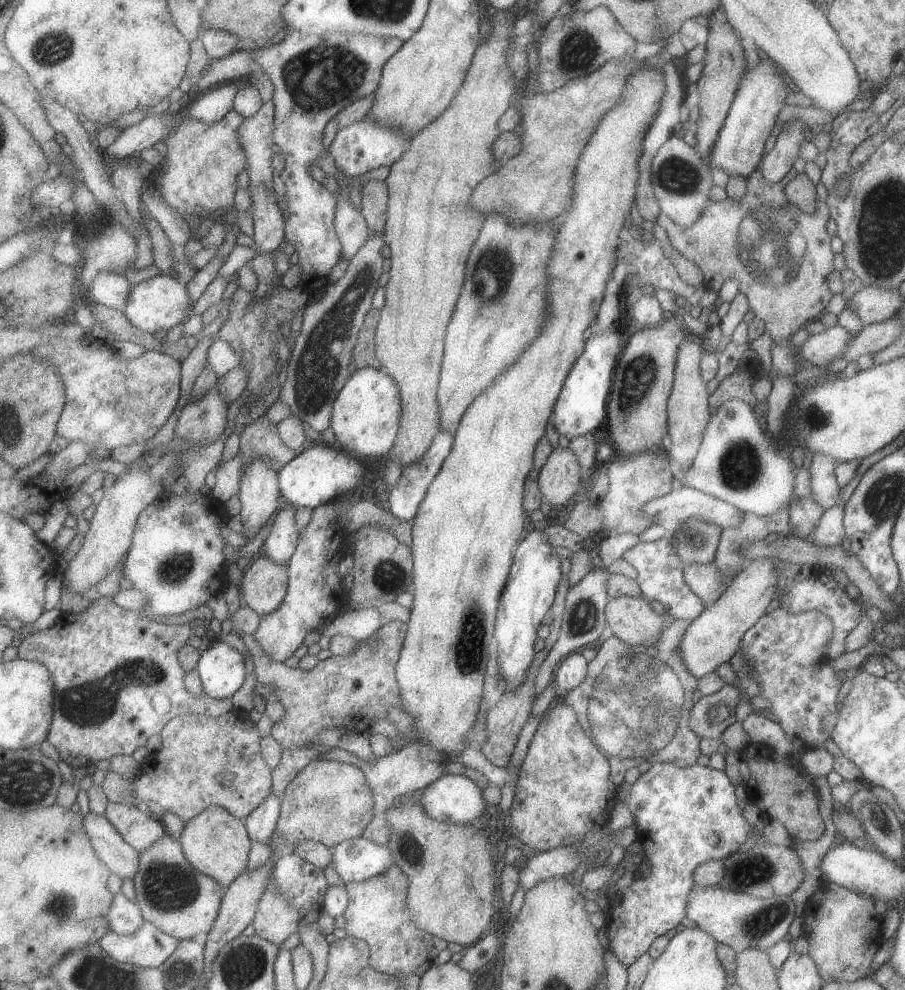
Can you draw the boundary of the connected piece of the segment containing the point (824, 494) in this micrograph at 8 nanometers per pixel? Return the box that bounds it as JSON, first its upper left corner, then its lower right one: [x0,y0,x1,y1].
[807,452,838,509]

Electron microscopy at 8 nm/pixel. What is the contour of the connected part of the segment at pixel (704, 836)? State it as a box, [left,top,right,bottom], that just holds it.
[601,763,751,967]

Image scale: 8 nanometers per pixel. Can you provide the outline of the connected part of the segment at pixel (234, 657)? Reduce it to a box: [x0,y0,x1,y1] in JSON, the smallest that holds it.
[199,640,247,699]

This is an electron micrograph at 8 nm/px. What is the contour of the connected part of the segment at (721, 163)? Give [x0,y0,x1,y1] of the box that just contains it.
[708,60,786,180]

